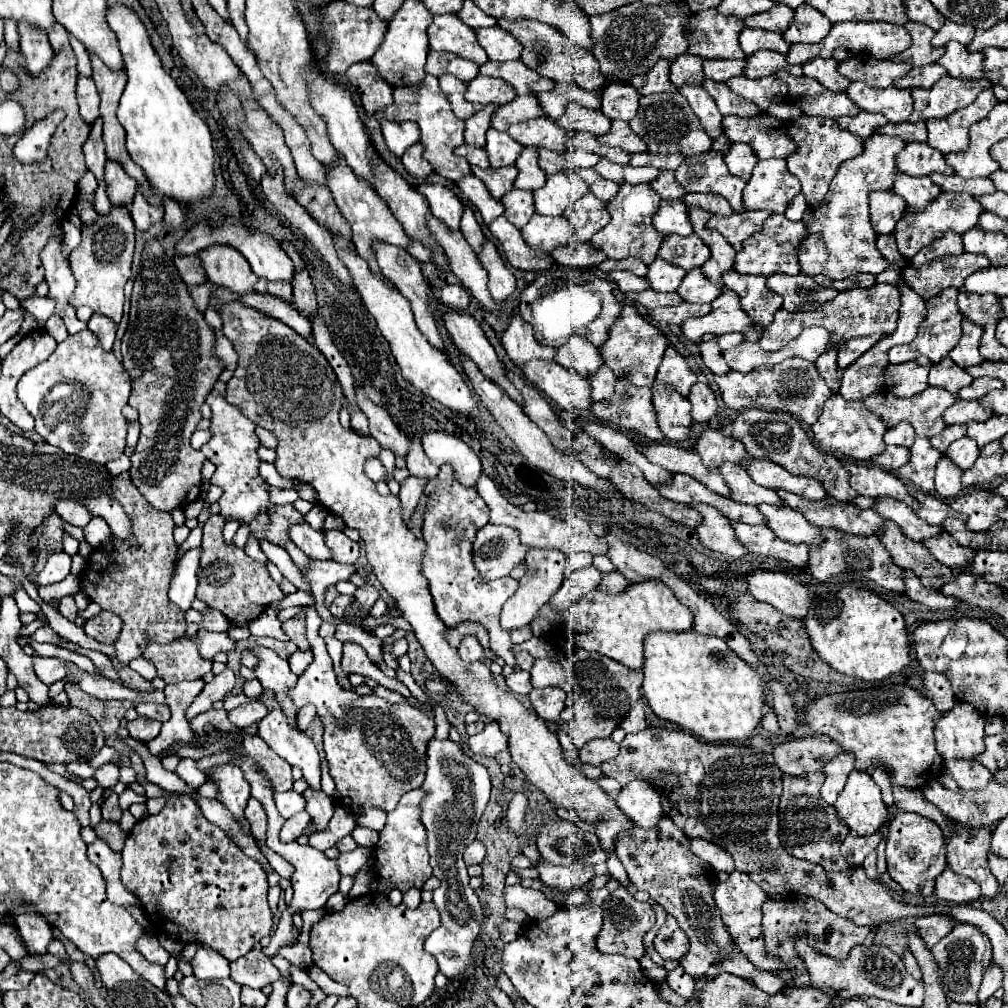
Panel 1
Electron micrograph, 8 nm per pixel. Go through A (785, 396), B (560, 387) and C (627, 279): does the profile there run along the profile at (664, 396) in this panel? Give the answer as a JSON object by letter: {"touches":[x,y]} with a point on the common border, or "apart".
{"A":"apart","B":"apart","C":"apart"}

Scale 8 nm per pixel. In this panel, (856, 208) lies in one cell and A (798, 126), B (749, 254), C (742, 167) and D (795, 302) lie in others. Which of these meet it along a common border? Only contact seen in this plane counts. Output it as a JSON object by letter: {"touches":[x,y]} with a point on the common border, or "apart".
{"A":{"touches":[835,173]},"B":{"touches":[801,244]},"C":"apart","D":{"touches":[805,275]}}

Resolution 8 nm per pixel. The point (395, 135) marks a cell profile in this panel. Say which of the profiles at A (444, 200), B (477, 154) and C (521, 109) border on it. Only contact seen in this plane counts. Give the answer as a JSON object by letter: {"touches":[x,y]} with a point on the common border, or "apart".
{"A":"apart","B":"apart","C":"apart"}

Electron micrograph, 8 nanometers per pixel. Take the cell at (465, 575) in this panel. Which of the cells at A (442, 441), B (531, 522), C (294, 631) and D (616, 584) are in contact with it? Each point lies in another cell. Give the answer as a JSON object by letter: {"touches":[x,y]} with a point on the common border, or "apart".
{"A":{"touches":[456,476]},"B":{"touches":[484,502]},"C":"apart","D":"apart"}

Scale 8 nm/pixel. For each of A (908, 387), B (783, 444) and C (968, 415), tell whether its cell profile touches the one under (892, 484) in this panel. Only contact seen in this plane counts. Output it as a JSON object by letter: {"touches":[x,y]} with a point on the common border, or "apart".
{"A":"apart","B":{"touches":[848,477]},"C":"apart"}

